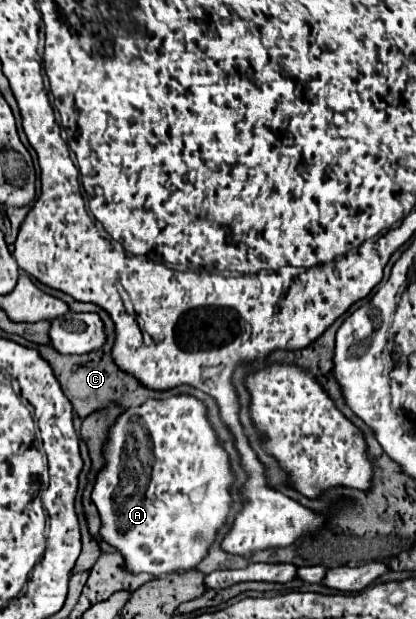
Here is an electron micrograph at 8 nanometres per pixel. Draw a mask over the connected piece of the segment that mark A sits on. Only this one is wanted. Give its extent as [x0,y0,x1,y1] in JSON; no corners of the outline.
[92,394,236,578]

